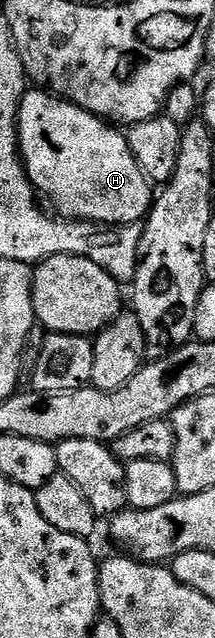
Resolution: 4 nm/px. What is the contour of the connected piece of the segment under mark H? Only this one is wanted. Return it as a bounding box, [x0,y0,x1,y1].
[16,88,154,226]

